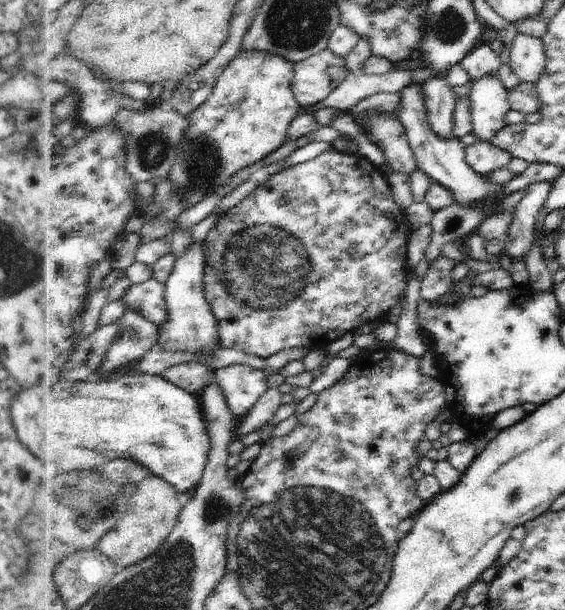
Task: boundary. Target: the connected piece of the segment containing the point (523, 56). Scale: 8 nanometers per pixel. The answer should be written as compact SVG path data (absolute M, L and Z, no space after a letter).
M517 33L510 45L508 65L522 83L538 82L546 66L545 46L541 38Z

